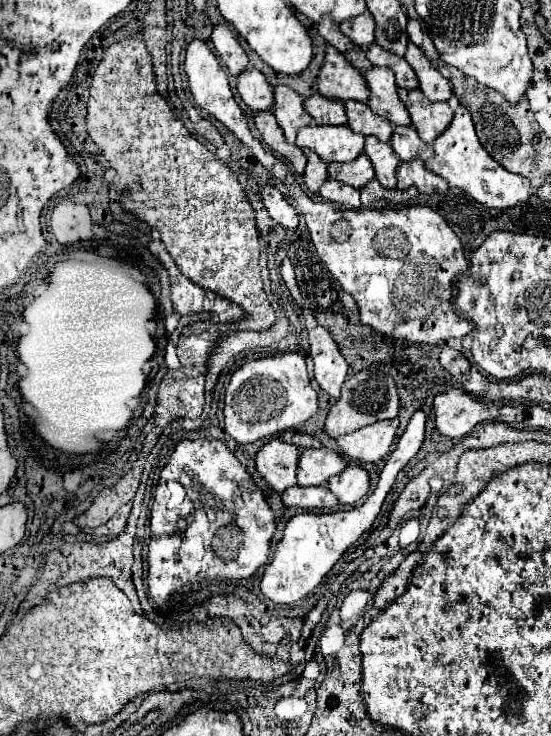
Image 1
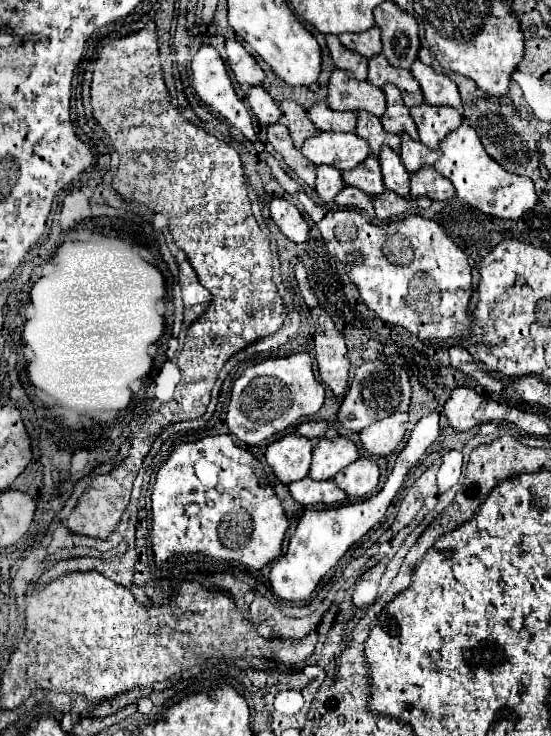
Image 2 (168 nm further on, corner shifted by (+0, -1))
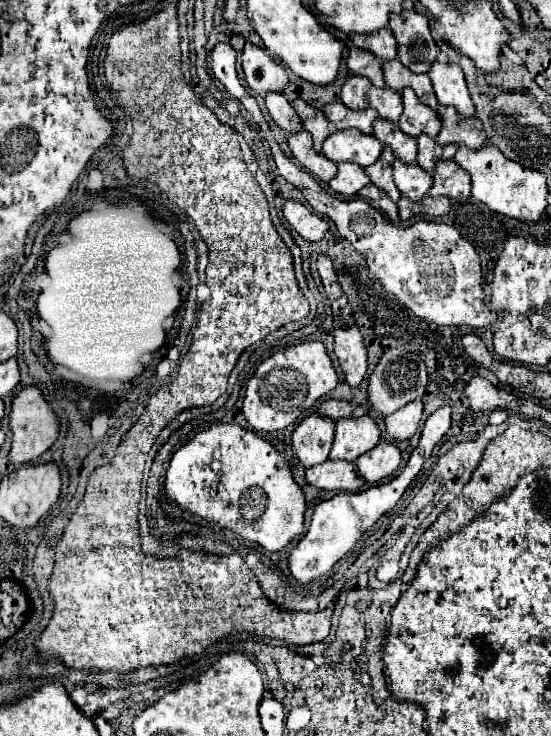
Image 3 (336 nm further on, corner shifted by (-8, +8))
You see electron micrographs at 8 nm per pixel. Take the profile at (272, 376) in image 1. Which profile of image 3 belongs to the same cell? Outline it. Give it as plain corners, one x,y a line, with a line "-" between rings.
308,341
264,359
246,385
242,413
254,431
280,431
292,425
300,415
330,395
338,385
338,375
320,341

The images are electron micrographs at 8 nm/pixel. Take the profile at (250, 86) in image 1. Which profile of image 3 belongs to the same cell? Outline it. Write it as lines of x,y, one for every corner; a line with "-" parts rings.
268,93
264,103
266,103
274,123
280,129
284,129
284,131
298,131
302,127
298,113
292,109
290,101
282,93

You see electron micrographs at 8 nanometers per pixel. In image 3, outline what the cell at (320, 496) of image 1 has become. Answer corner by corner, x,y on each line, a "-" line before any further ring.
324,461
306,469
306,483
328,491
358,491
364,479
350,461

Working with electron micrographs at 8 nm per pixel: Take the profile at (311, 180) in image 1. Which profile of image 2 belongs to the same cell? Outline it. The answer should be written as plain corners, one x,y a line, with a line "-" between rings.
318,166
318,180
316,180
316,192
324,202
332,202
336,194
344,188
342,172
332,166

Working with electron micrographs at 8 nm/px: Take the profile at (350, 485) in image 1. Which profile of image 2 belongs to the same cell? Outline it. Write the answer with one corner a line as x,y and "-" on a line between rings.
358,458
356,462
340,470
334,480
350,498
362,498
374,492
374,488
378,486
380,468
370,458

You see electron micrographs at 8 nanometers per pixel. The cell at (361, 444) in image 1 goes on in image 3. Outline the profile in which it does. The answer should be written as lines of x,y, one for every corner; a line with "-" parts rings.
420,399
404,405
396,413
384,417
388,437
392,441
408,441
418,431
420,417
422,417
422,401

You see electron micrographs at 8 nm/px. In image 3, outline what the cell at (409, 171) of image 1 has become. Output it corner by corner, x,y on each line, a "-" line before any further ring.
446,159
438,161
436,169
432,171
432,177
434,177
434,185
430,189
432,197
446,195
462,201
470,197
470,177
454,161
446,161

